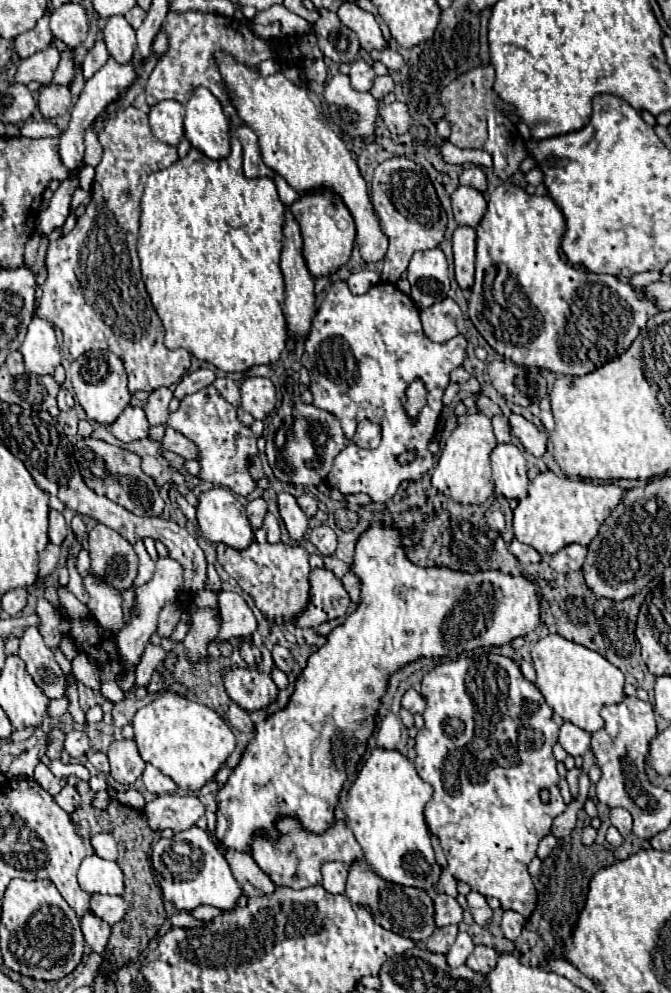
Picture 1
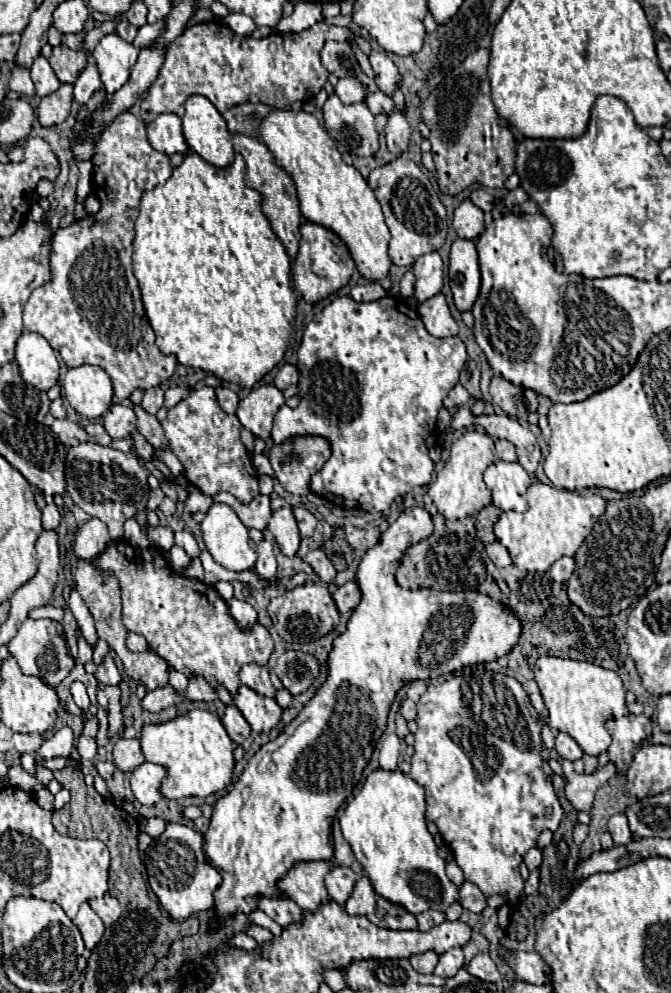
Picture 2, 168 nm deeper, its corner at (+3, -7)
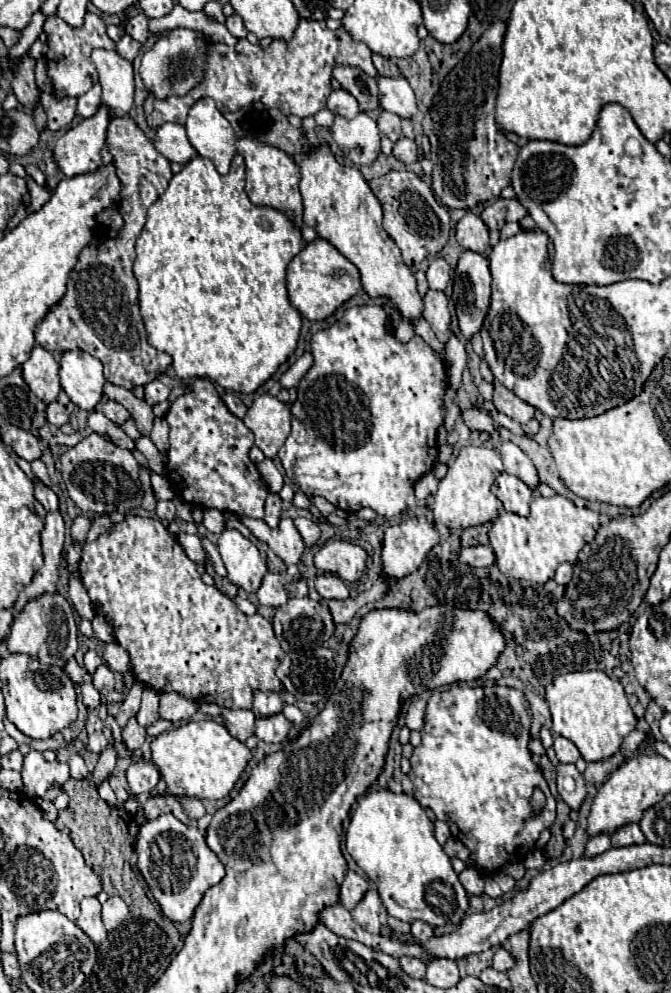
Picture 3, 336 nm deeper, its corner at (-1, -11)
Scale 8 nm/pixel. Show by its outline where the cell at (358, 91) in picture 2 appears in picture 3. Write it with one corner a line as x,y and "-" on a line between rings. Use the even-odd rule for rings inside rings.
337,89
327,97
327,109
333,115
347,117
347,119
351,119
351,117
355,117
359,113
359,105
357,105
355,97
351,97
345,89

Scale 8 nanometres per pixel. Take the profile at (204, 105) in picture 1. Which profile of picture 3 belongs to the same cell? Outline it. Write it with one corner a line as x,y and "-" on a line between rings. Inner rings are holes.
209,97
199,99
189,111
185,129
189,143
197,153
211,159
215,169
225,175
235,155
235,133
229,121
215,107
215,101

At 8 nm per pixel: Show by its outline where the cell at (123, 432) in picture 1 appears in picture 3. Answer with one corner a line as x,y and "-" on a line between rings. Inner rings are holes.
105,401
101,405
101,411
103,411
105,417
109,417
111,421
115,421
117,425
123,425
123,421
129,419
129,411
121,403
117,403
117,401

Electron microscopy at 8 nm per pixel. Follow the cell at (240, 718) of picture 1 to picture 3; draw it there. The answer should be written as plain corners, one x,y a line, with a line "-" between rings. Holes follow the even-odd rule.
223,709
223,725
227,731
239,739
247,741
255,733
255,715
247,709

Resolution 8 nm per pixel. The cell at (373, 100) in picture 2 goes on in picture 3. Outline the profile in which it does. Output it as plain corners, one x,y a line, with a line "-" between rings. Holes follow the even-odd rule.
381,111
377,125
379,125
379,131
383,135
387,135
393,143
403,137
403,133
401,133
401,119
397,115
389,113
389,111

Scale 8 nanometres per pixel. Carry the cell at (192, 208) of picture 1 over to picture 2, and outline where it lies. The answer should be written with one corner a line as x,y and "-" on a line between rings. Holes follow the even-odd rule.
189,151
183,159
183,163
179,167
173,169
171,177
165,181
165,185
159,185
147,193
143,193
141,197
141,205
139,205
139,217
135,221
135,241
133,241
133,271
135,277
139,281
139,289
143,295
143,305
145,305
145,313
149,317
149,323
155,331
157,337
157,347
169,355
177,355
177,361
181,365
189,365
189,367
197,367
203,369
207,373
213,373
217,377
221,377
227,383
237,383
243,387
253,387
257,381
261,381
285,355
287,343
289,343
289,333
293,329
295,323
295,291
291,287
291,263
289,257
283,249
283,245
279,243
279,239
275,237
267,217
261,211
261,203
263,203
263,195
251,187
245,185
243,181
245,177
245,161
243,157
237,153
233,163
227,167
215,167
209,165
205,159
201,159
197,153

